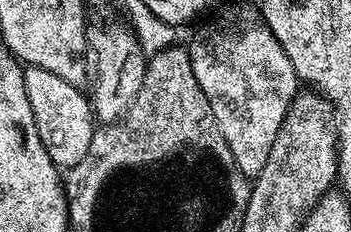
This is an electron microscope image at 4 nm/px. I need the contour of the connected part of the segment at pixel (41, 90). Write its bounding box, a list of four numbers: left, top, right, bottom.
[24,67,96,170]

